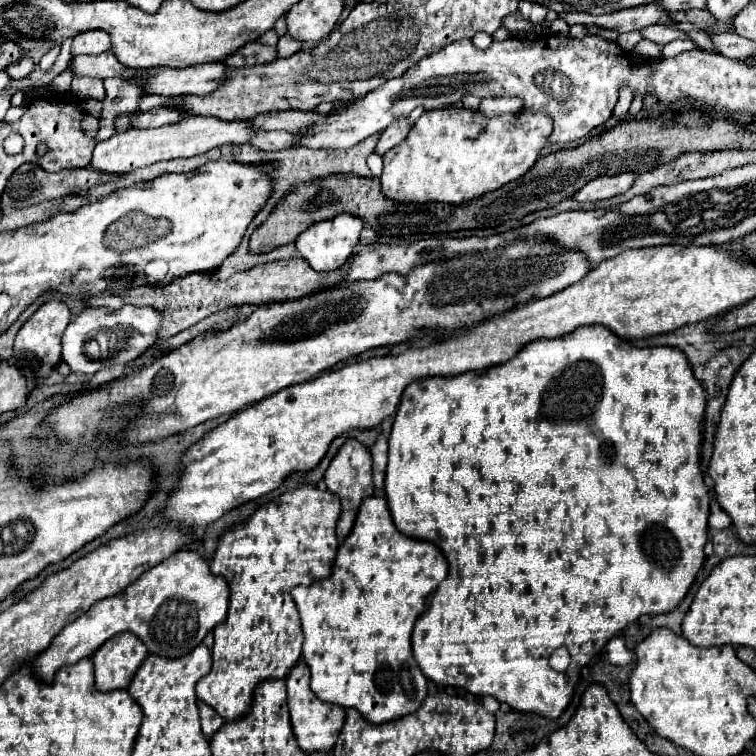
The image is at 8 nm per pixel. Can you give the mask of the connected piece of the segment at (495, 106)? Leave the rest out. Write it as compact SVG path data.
M497 97L497 99L483 99L479 111L483 111L483 115L503 115L521 111L521 107L523 101L519 97Z

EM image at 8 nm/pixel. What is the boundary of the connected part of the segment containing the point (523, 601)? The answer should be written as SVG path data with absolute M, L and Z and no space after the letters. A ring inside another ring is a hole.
M579 327L575 329L571 335L559 337L559 339L535 339L531 343L527 343L523 349L519 349L519 353L515 357L511 357L509 361L497 365L497 367L487 367L483 371L467 371L463 375L455 375L455 377L423 377L423 379L415 379L413 383L407 385L407 389L403 391L401 403L397 407L395 413L395 421L393 421L393 429L389 435L389 461L387 461L387 471L385 471L385 499L393 517L395 527L399 527L399 531L403 531L405 535L411 535L413 539L429 539L431 543L435 543L447 557L449 561L449 575L447 579L437 587L431 605L425 613L419 615L419 619L415 621L413 627L413 635L411 635L411 643L413 643L413 655L415 661L419 663L423 675L439 685L457 685L457 687L465 687L469 693L473 695L491 695L495 699L499 699L501 703L507 703L511 709L515 711L531 711L531 713L539 713L539 715L547 715L549 719L557 719L561 715L561 711L567 707L567 703L571 701L573 695L573 687L577 683L579 671L583 665L587 665L591 661L593 655L601 653L605 643L615 637L627 623L639 619L641 615L659 615L659 613L669 613L671 609L675 609L681 599L687 595L691 583L697 577L697 571L701 569L701 563L705 559L705 543L707 543L707 515L709 515L709 493L703 485L703 477L699 471L699 443L701 443L701 419L705 413L705 389L703 385L695 379L691 363L687 363L687 359L683 359L683 351L675 349L675 347L631 347L625 339L621 339L619 335L615 335L613 331L607 331L605 327ZM557 647L567 647L571 653L571 665L565 673L557 673L551 669L549 665L549 655L557 649Z

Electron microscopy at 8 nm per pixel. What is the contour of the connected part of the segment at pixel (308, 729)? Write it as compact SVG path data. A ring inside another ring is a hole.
M303 659L289 671L287 675L287 705L289 705L289 715L291 715L291 727L295 733L295 739L299 747L307 753L311 751L331 751L337 735L343 727L345 719L345 709L335 705L335 703L325 703L321 701L311 689L309 689L309 667L305 665Z

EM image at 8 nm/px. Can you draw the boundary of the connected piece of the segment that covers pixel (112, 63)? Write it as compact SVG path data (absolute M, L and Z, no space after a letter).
M113 51L103 55L75 55L73 57L73 73L75 77L121 77L127 67L115 57Z

